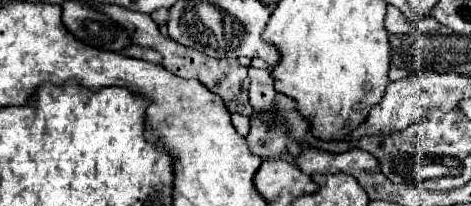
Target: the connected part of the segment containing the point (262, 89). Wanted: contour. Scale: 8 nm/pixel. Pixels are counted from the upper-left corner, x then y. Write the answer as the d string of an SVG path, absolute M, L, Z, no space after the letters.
M248 67L248 77L250 77L250 103L254 107L254 115L250 119L250 133L246 137L248 147L258 157L268 159L284 155L288 139L304 143L310 137L310 123L302 119L302 115L298 115L296 103L292 99L286 99L286 95L274 91L274 81L270 77L270 71Z

